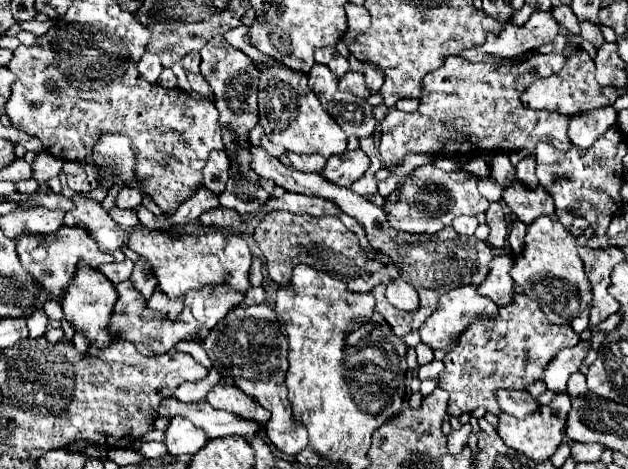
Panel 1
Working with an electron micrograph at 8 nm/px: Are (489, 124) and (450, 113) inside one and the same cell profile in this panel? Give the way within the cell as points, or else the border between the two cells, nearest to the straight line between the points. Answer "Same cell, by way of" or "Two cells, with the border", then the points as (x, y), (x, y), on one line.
Same cell, by way of (467, 115)

